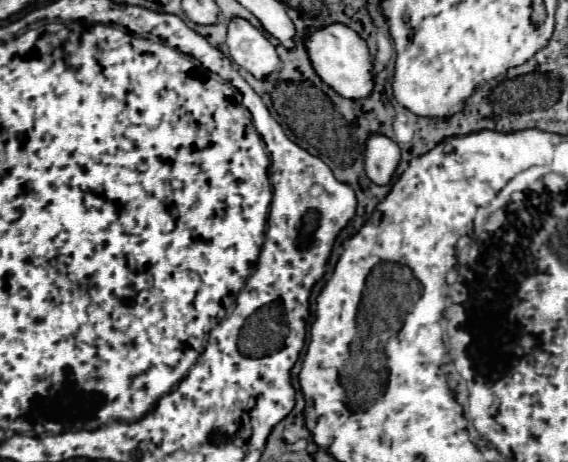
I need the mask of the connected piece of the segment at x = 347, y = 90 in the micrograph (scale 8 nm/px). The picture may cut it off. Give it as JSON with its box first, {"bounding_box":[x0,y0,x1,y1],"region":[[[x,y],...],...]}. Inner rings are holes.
{"bounding_box":[307,24,375,100],"region":[[[333,24],[333,26],[327,26],[319,32],[315,32],[307,40],[307,48],[309,48],[309,58],[313,62],[315,72],[337,94],[341,94],[347,100],[363,100],[373,94],[373,86],[375,86],[373,58],[369,54],[365,40],[357,32],[349,30],[349,26]]]}

